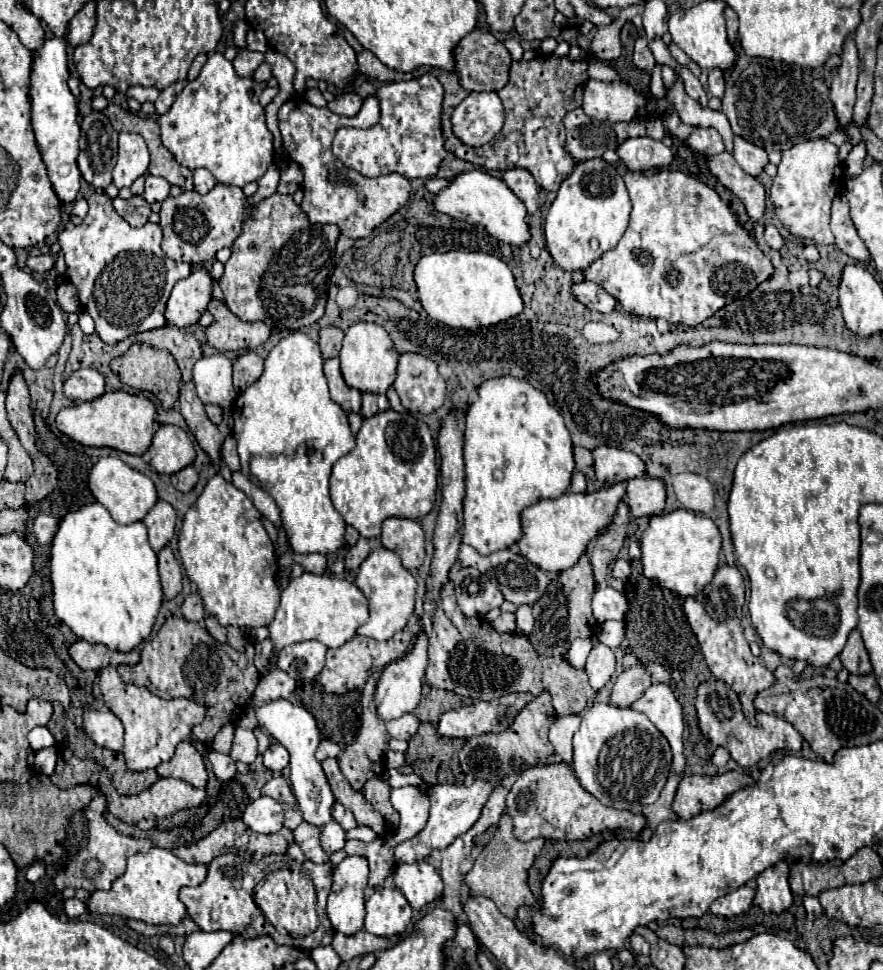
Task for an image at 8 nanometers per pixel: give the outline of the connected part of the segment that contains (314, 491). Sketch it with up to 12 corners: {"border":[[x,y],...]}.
{"border":[[284,336],[234,402],[240,471],[296,554],[334,554],[354,448],[318,342]]}

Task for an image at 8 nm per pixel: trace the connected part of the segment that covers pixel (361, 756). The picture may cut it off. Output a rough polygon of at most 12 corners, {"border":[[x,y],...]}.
{"border":[[382,670],[362,690],[362,728],[338,766],[354,790],[384,772],[386,722],[374,690]]}

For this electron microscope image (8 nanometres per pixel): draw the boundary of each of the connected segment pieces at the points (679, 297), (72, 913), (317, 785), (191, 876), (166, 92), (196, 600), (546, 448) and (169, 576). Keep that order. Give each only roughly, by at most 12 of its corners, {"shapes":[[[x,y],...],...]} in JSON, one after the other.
{"shapes":[[[628,170],[630,226],[584,280],[694,328],[774,268],[720,196]],[[68,898],[64,910],[70,918],[86,912],[86,904],[78,898]],[[288,700],[256,708],[290,752],[290,782],[326,854],[346,846],[334,794],[314,758],[314,716]],[[152,846],[128,856],[110,890],[90,894],[88,910],[178,924],[182,886],[206,878]],[[187,80],[164,88],[154,102],[156,112],[164,114],[174,98],[187,84]],[[198,594],[186,596],[180,610],[190,622],[204,620]],[[498,376],[466,412],[462,542],[516,544],[574,472],[562,414]],[[172,550],[158,552],[164,596],[176,598],[182,590],[180,564]]]}

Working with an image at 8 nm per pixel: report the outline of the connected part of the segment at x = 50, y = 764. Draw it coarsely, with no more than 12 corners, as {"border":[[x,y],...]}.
{"border":[[56,748],[36,752],[34,766],[50,776],[56,766]]}

